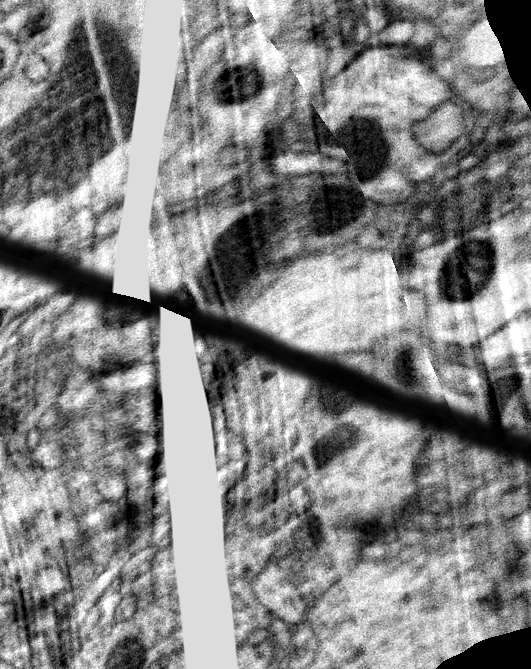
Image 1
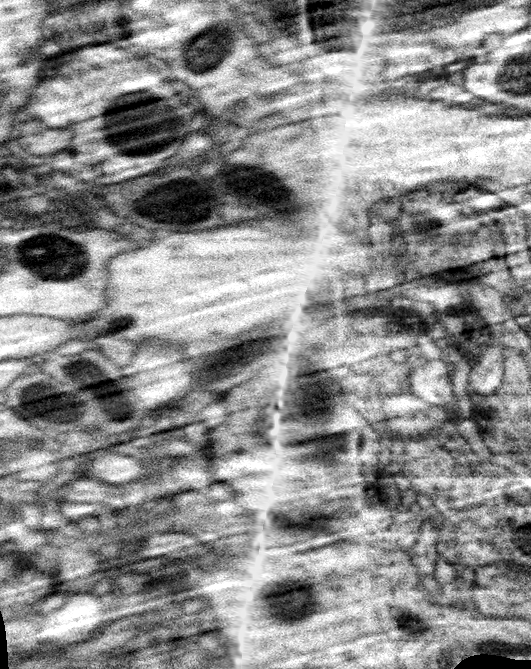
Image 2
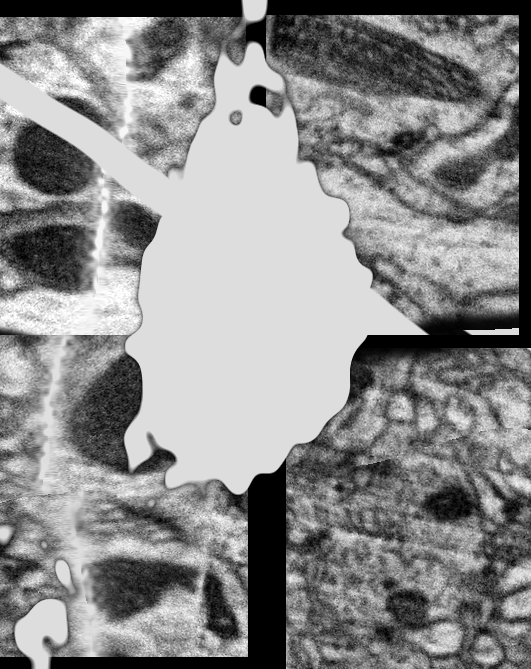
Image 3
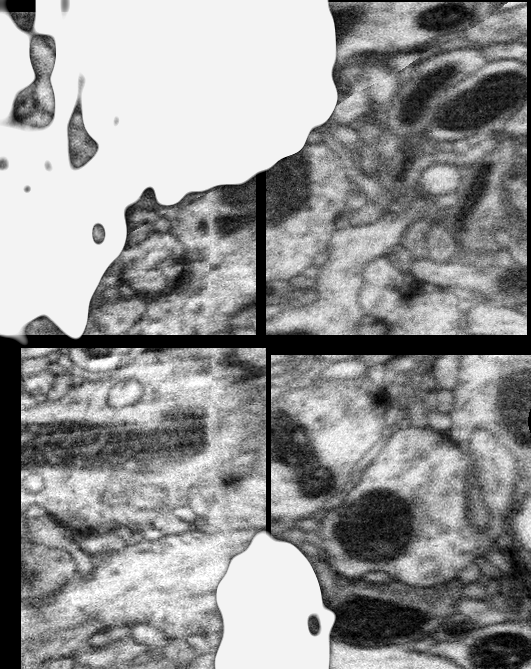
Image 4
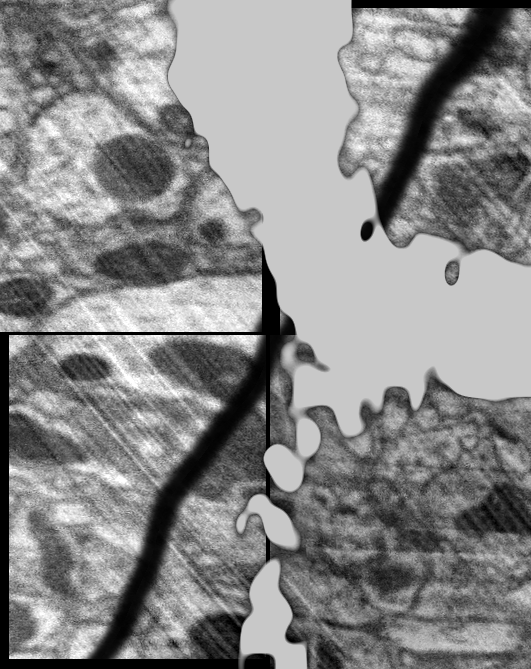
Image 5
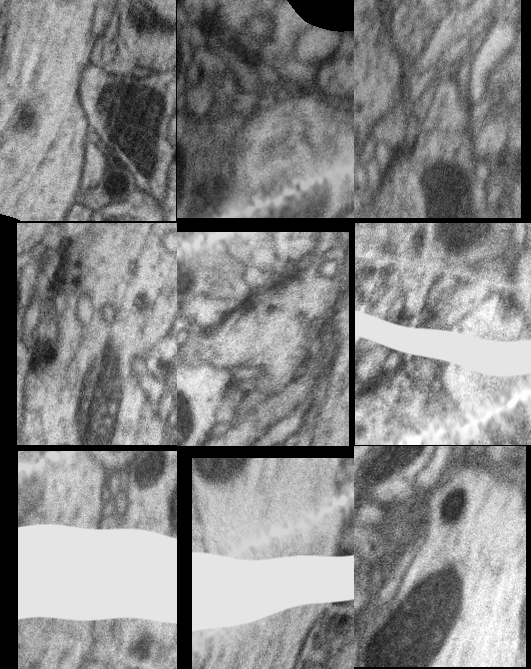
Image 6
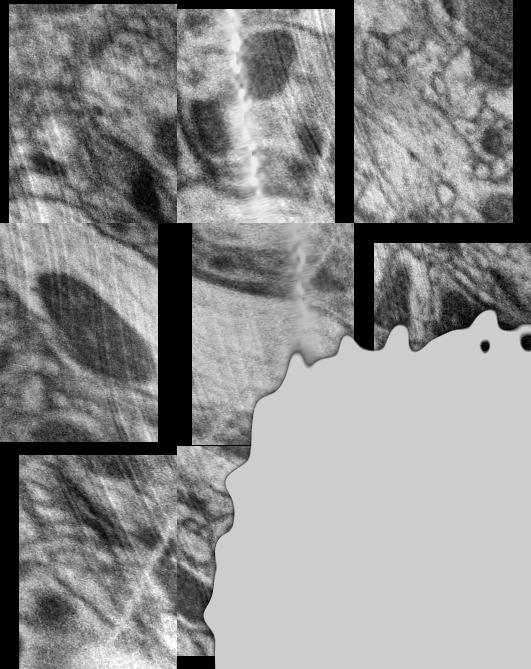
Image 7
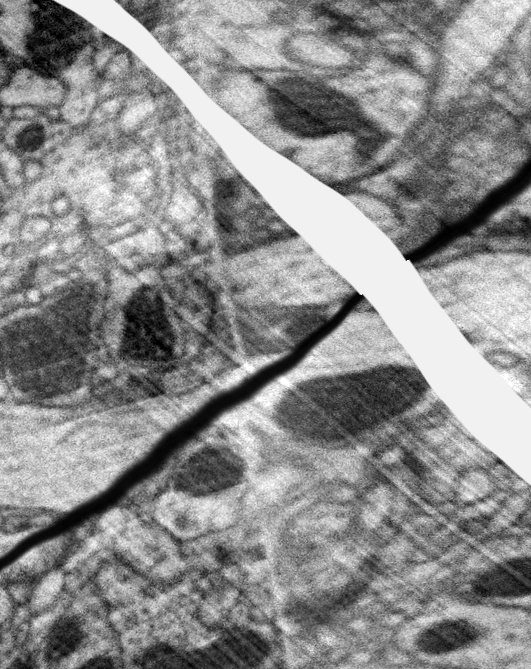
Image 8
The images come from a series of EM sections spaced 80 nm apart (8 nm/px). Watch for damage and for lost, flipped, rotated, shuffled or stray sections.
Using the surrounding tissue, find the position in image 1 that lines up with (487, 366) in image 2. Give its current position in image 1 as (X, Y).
(105, 469)

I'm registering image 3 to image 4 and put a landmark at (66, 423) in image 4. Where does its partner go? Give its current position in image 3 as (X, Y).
(409, 45)

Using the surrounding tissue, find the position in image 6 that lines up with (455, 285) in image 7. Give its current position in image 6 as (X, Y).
(33, 285)

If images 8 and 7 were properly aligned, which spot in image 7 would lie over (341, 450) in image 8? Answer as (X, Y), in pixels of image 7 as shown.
(89, 374)

